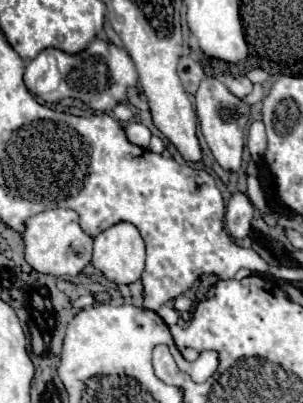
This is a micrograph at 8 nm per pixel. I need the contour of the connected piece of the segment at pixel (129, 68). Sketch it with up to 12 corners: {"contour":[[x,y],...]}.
{"contour":[[93,39],[79,53],[45,49],[61,83],[39,101],[71,98],[111,113],[141,93],[137,69],[123,47]]}

